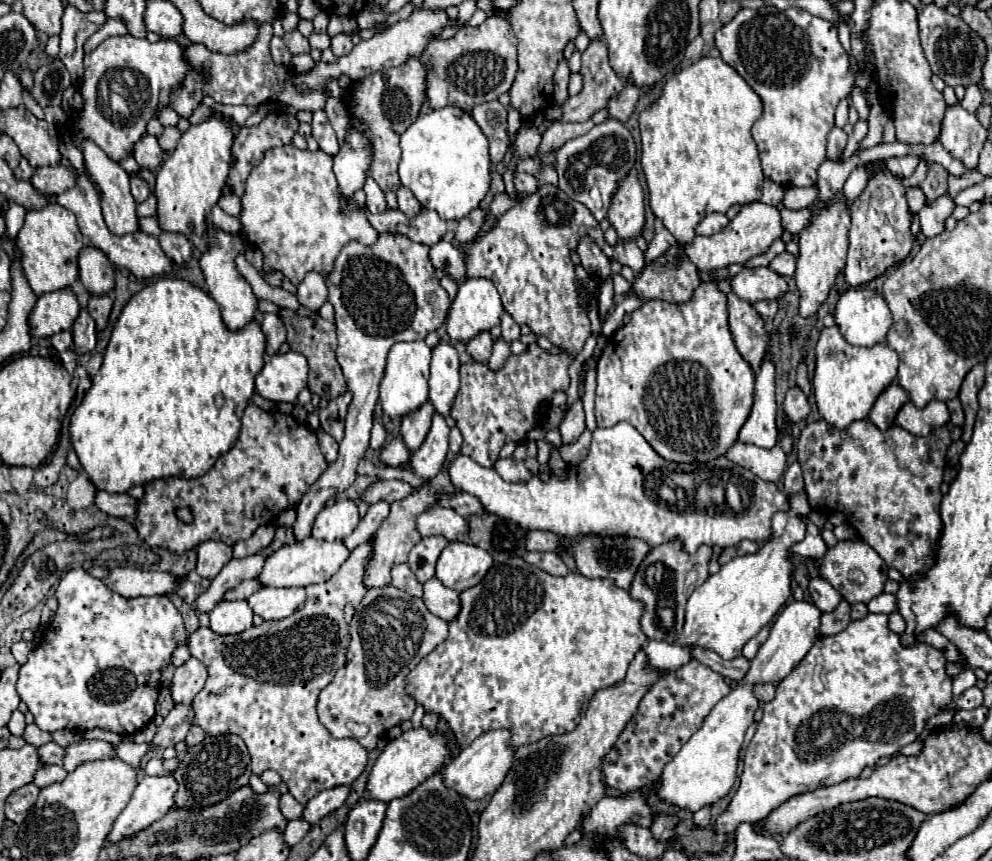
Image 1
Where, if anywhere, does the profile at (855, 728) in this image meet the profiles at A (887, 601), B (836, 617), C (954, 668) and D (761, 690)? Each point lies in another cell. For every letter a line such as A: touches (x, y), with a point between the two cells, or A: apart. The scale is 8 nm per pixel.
A: touches (878, 612)
B: touches (838, 632)
C: touches (946, 672)
D: touches (773, 697)

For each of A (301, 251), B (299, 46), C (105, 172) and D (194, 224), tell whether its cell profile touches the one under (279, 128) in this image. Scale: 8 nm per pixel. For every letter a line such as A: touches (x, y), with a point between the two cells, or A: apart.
A: touches (259, 163)
B: apart
C: apart
D: touches (232, 143)

